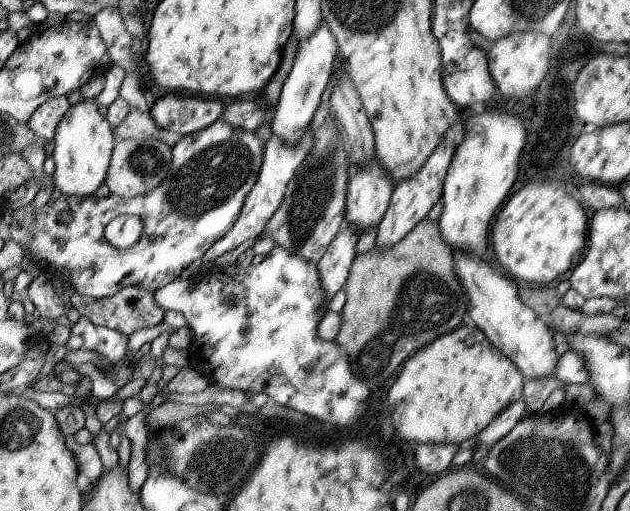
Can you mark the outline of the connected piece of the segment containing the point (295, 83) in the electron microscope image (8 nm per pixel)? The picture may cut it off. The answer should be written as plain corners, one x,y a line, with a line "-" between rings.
323,19
319,28
312,35
298,43
293,69
283,85
279,103
274,107
275,117
271,119
273,134
289,144
295,144
301,140
307,127
311,126
315,113
321,107
321,96
334,73
338,50
336,36
332,33
327,21

